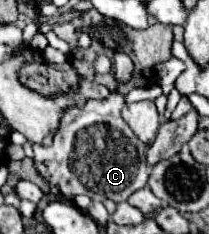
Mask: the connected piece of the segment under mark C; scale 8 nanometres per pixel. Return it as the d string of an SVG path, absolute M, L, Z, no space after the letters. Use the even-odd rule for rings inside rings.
M110 93L108 99L90 99L86 105L70 107L64 111L60 127L50 147L34 145L34 163L38 173L60 189L60 195L72 199L76 195L88 195L94 201L112 199L116 203L126 201L134 191L146 187L150 169L146 165L146 145L132 133L120 111L124 107L124 95ZM104 123L114 129L88 129Z

